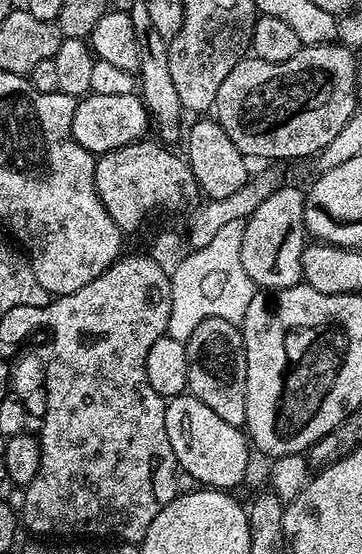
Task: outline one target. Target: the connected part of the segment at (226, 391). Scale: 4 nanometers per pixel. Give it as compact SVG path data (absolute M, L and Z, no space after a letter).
M210 317L190 333L188 349L188 391L202 405L218 413L222 421L238 428L246 421L246 349L244 333L237 324Z

